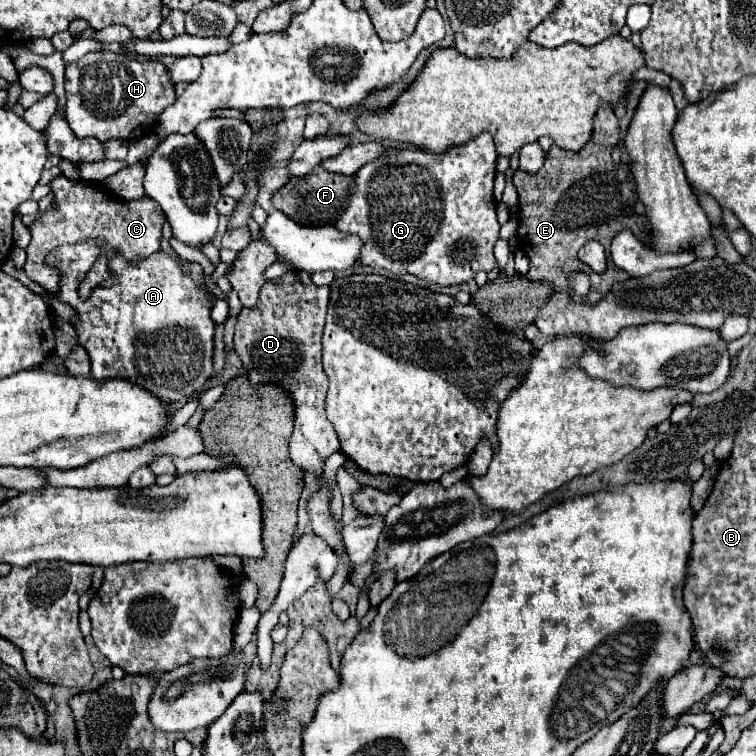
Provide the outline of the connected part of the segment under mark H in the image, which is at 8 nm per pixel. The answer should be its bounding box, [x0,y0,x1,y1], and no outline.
[65,52,175,142]

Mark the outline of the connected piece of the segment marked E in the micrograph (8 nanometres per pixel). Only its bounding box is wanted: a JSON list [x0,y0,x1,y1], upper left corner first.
[513,106,649,304]

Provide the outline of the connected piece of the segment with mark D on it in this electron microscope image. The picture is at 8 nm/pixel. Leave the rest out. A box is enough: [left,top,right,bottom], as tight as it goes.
[235,272,339,474]

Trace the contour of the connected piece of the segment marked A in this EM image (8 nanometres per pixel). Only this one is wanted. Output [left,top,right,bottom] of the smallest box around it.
[45,238,213,402]

